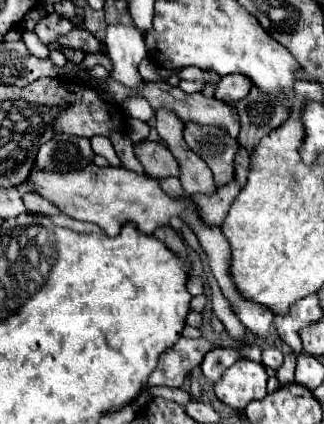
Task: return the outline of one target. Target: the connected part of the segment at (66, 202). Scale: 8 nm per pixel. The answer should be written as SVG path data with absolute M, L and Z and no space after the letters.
M95 163L87 165L85 169L79 171L71 171L71 173L59 173L59 171L45 171L45 169L31 169L27 181L25 181L31 191L39 193L43 199L47 199L49 203L53 203L63 215L77 219L77 221L87 221L87 223L95 223L99 225L107 235L115 237L121 227L125 223L135 223L139 227L141 233L151 235L159 225L167 225L171 217L179 217L179 213L183 211L183 207L187 207L185 201L175 201L171 197L167 197L161 189L159 183L147 175L137 175L125 167L97 167Z

